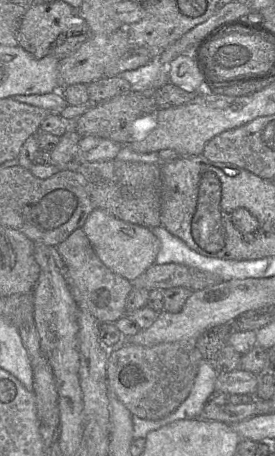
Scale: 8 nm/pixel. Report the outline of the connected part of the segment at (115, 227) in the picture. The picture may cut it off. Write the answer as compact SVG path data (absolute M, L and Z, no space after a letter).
M95 208L87 217L82 229L102 263L130 282L155 263L159 240L149 228L125 222L105 210Z

